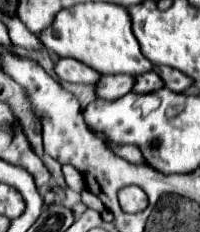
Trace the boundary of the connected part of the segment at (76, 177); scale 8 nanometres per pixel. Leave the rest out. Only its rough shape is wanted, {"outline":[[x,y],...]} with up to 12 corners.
{"outline":[[71,164],[62,166],[66,182],[74,181],[74,188],[81,193],[84,188],[84,179],[79,171]]}

